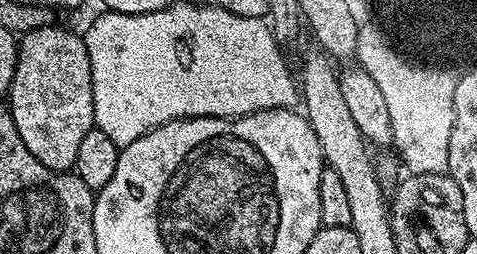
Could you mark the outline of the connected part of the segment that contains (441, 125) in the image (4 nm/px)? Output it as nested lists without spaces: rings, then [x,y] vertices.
[[[371,29],[360,31],[355,61],[363,70],[370,72],[374,84],[378,84],[378,88],[382,91],[382,97],[386,99],[386,109],[390,112],[394,150],[400,153],[398,158],[403,169],[413,174],[445,173],[448,169],[450,132],[454,128],[454,88],[457,75],[451,69],[439,70],[436,66],[429,70],[414,70],[412,67],[404,65],[404,62],[396,58],[395,54],[392,54],[392,51],[384,45],[380,34]]]

